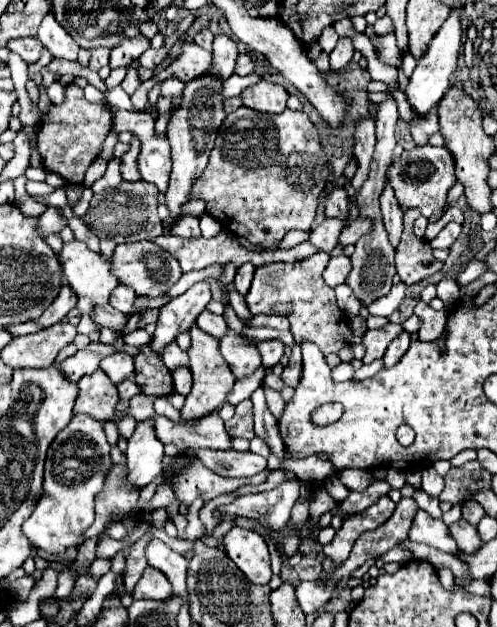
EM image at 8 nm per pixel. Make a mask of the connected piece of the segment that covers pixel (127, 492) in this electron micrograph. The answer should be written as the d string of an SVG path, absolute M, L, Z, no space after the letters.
M115 465L111 475L107 475L103 491L95 499L95 521L87 529L85 537L99 537L111 517L129 515L139 501L139 491L139 487L127 481L127 469Z

